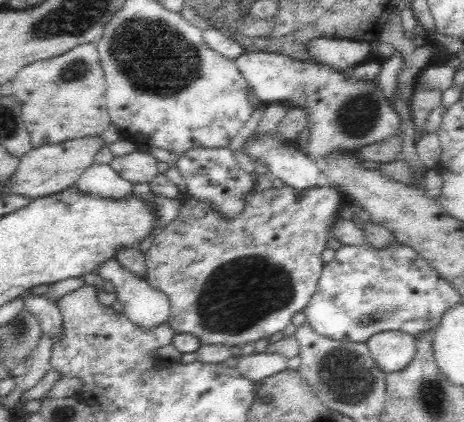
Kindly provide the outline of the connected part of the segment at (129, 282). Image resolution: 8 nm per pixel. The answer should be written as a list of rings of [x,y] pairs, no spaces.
[[[111,258],[95,272],[113,284],[114,293],[122,303],[121,312],[135,324],[143,328],[153,328],[168,320],[169,298],[154,289],[148,279],[131,274],[116,258]]]

